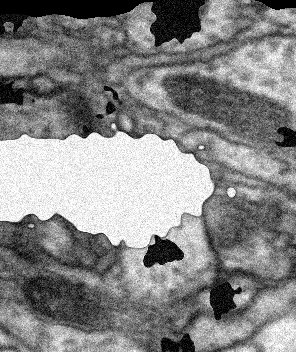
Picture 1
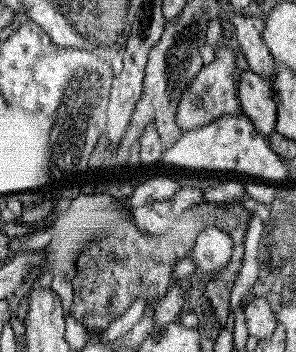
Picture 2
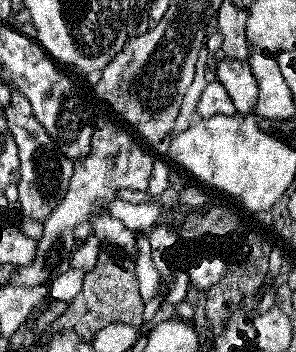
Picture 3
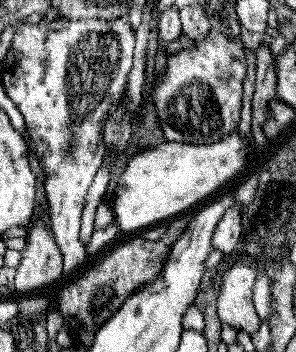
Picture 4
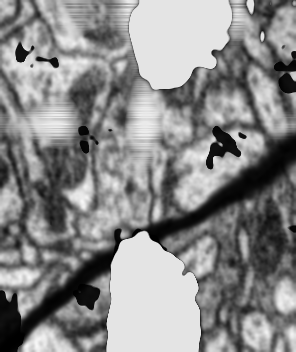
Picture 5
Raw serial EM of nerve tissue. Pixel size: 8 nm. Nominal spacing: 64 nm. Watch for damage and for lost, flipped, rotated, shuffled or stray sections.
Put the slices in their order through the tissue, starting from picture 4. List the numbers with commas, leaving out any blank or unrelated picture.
4, 1, 2, 5, 3

